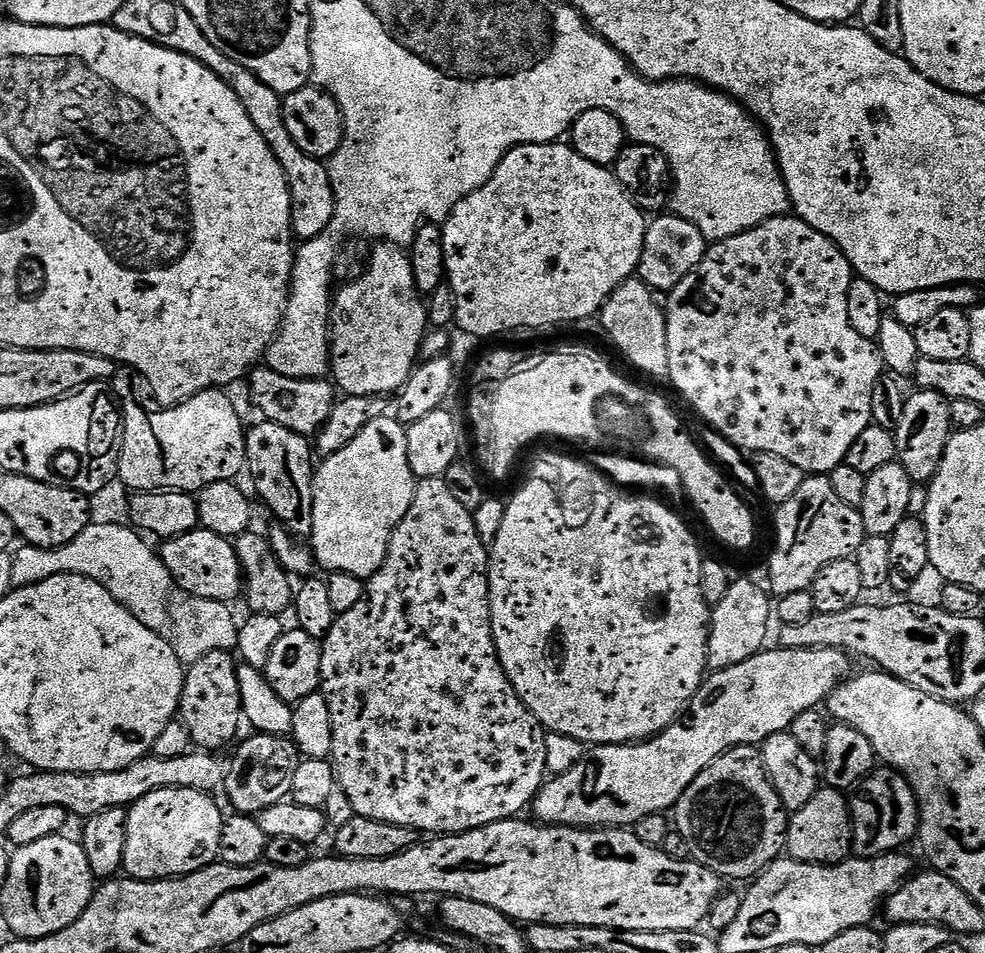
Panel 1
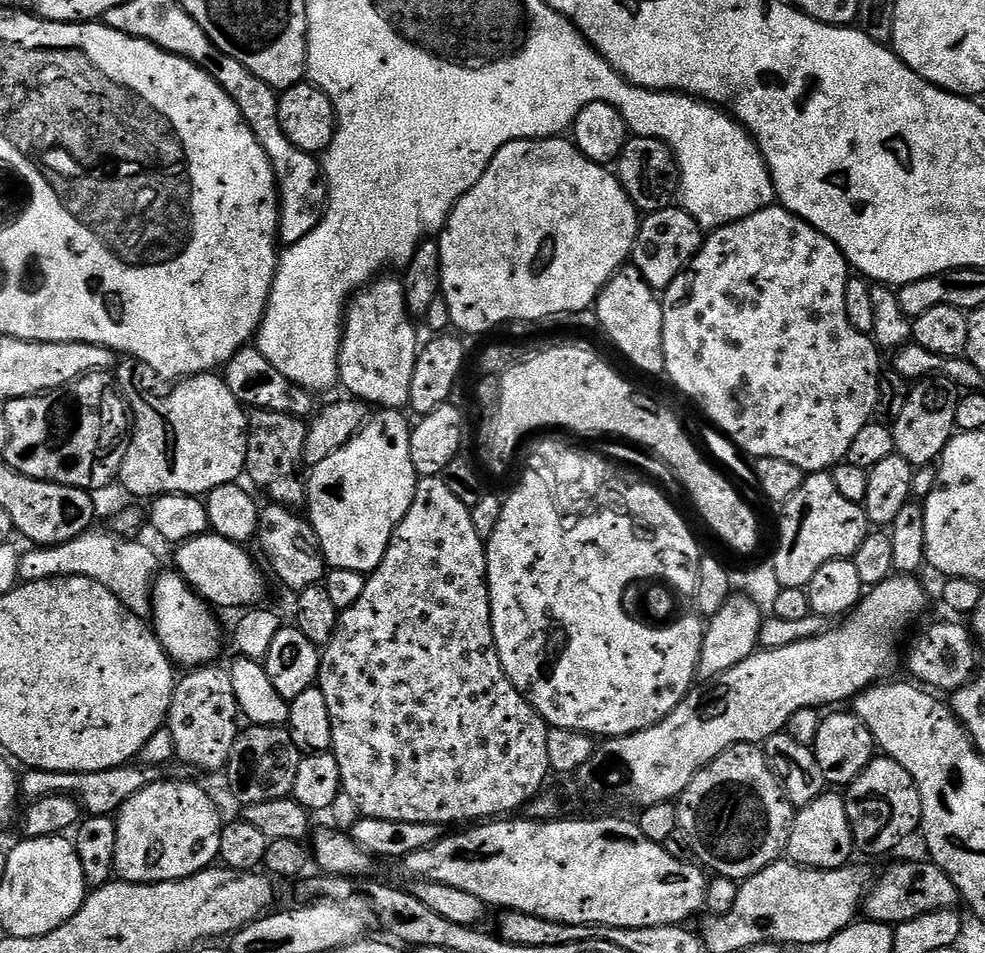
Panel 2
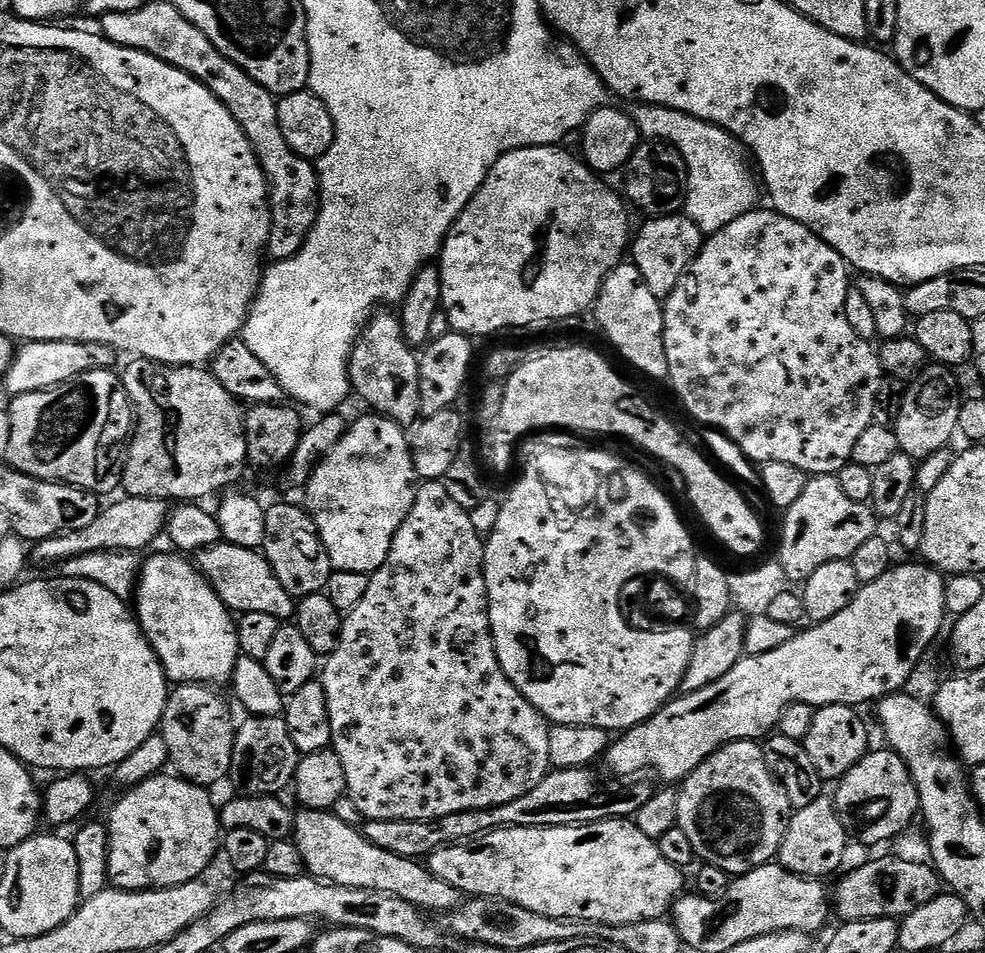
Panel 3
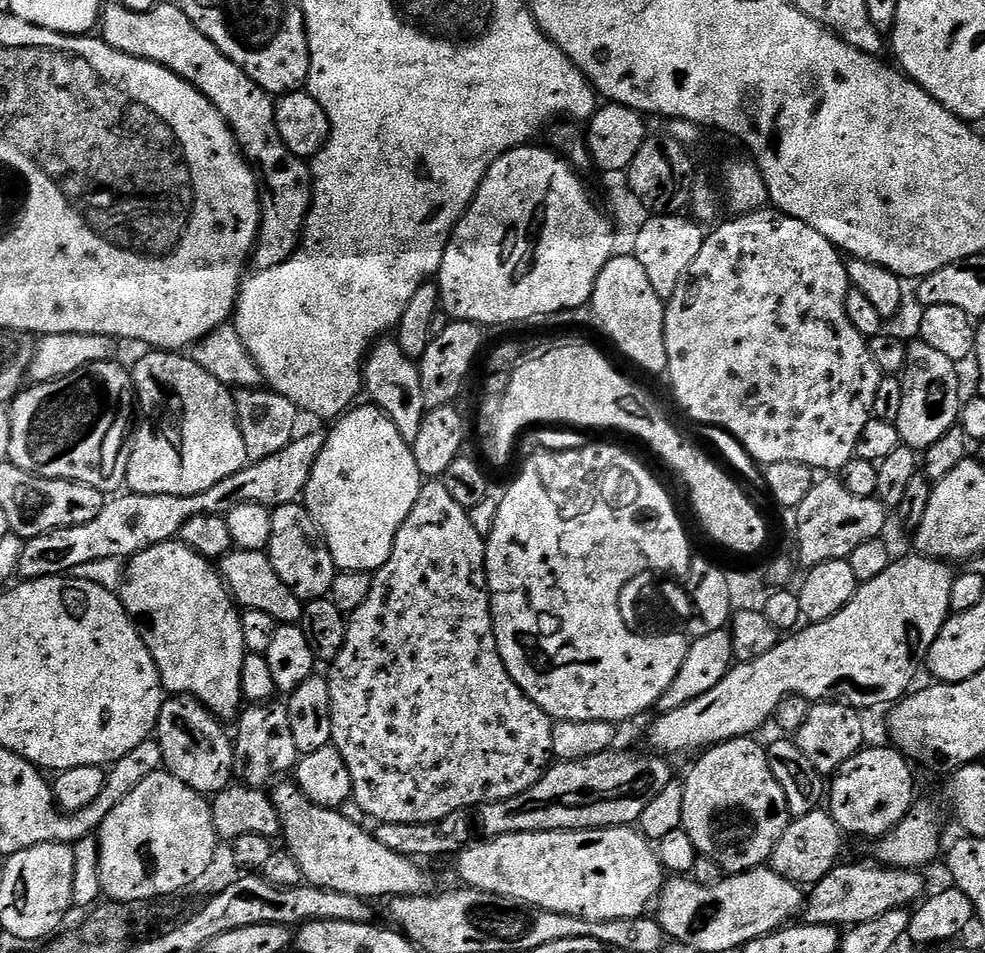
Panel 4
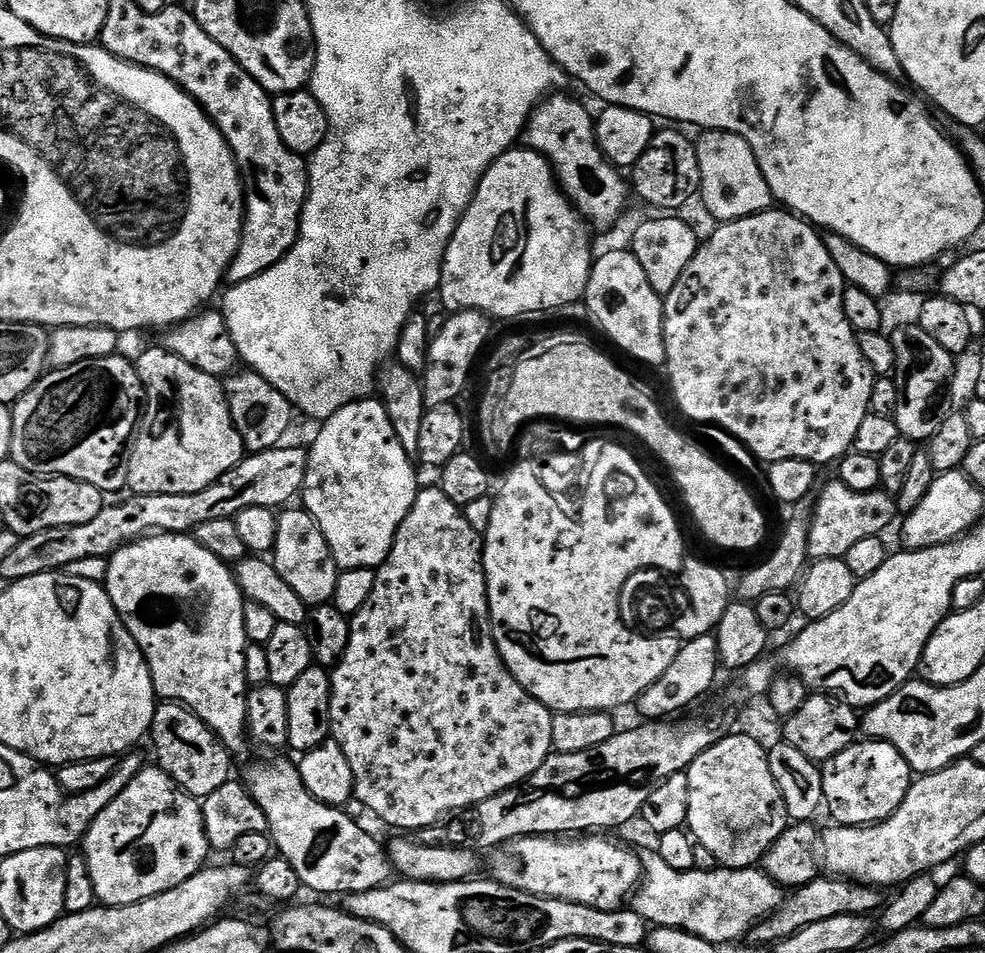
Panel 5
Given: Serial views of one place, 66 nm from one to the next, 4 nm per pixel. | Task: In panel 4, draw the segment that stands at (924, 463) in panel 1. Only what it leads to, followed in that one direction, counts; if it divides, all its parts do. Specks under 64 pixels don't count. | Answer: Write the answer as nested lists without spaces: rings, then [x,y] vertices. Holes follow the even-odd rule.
[[[913,340],[908,344],[908,361],[902,373],[902,407],[895,425],[903,447],[923,450],[957,427],[962,407],[960,372],[957,361],[946,358],[934,346],[926,346],[924,340]]]

